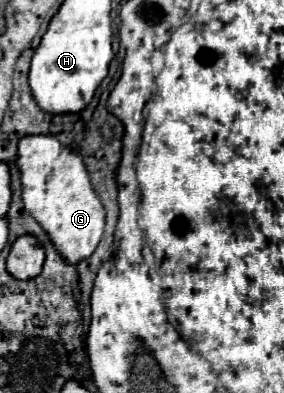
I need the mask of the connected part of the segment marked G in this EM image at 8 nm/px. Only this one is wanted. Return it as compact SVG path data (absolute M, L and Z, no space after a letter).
M30 134L18 140L16 166L20 170L22 202L26 212L46 230L48 238L68 264L92 256L104 232L104 206L96 196L80 154L46 134Z

